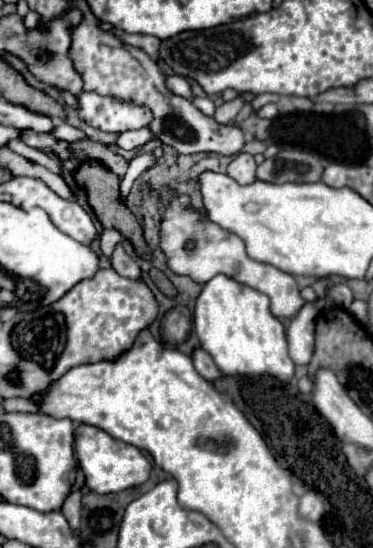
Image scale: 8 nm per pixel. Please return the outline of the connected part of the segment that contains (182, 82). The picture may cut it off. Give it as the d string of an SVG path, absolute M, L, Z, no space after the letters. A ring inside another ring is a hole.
M168 77L166 79L166 85L172 93L176 95L182 95L182 97L190 97L190 85L184 77Z

